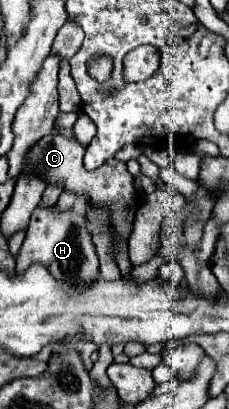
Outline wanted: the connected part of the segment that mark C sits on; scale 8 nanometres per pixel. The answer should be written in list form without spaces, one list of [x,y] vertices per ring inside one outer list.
[[[50,133],[30,149],[28,165],[24,167],[22,173],[36,173],[46,183],[60,183],[68,191],[90,197],[92,203],[106,205],[112,211],[112,225],[116,231],[114,241],[118,241],[120,237],[128,237],[132,233],[132,221],[134,221],[140,199],[134,189],[132,175],[126,169],[126,163],[122,163],[118,159],[110,159],[106,165],[102,165],[94,171],[86,171],[82,165],[82,157],[84,157],[84,147],[76,139],[66,139],[58,133]]]

